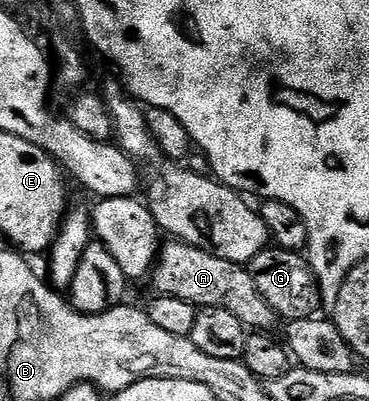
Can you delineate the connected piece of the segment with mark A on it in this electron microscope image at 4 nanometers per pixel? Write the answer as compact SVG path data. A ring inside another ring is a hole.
M170 240L158 252L152 271L153 280L158 294L176 296L176 300L188 300L188 304L199 308L224 308L251 331L273 331L276 323L274 310L268 300L256 292L256 284L252 284L252 276L245 265L220 260L220 256L212 256L192 244Z

